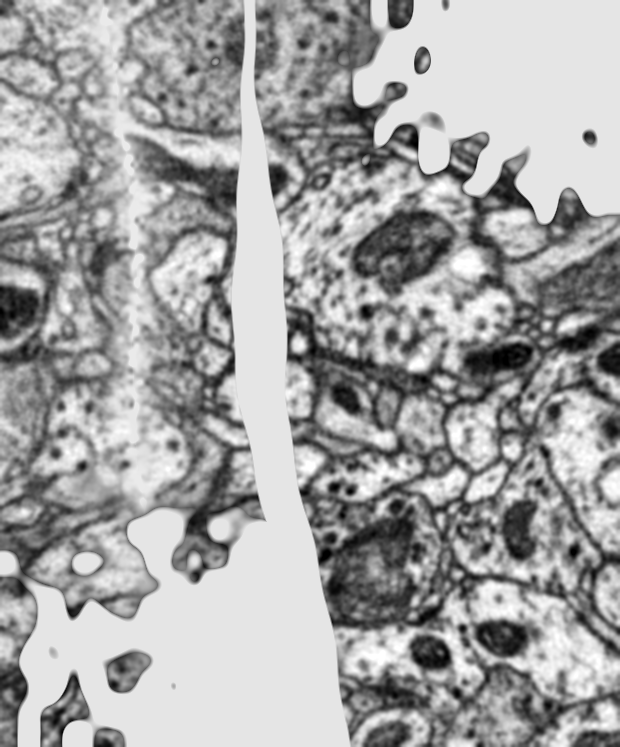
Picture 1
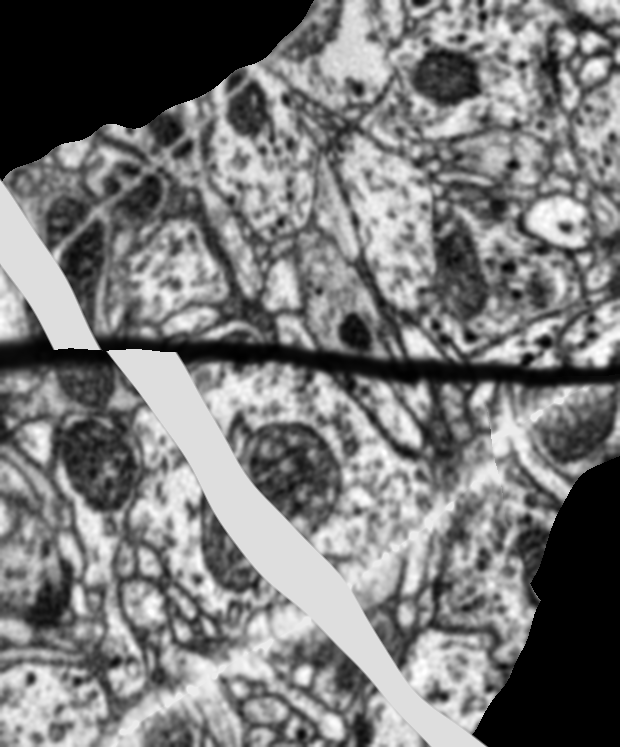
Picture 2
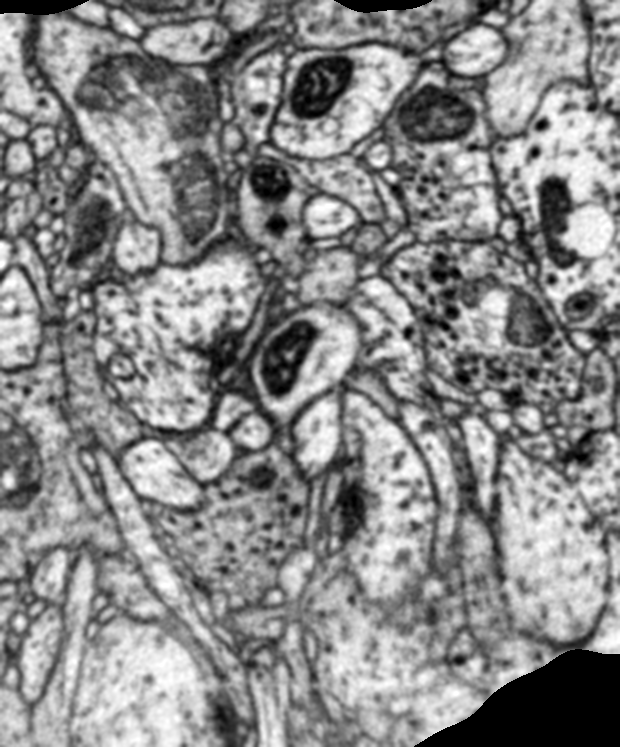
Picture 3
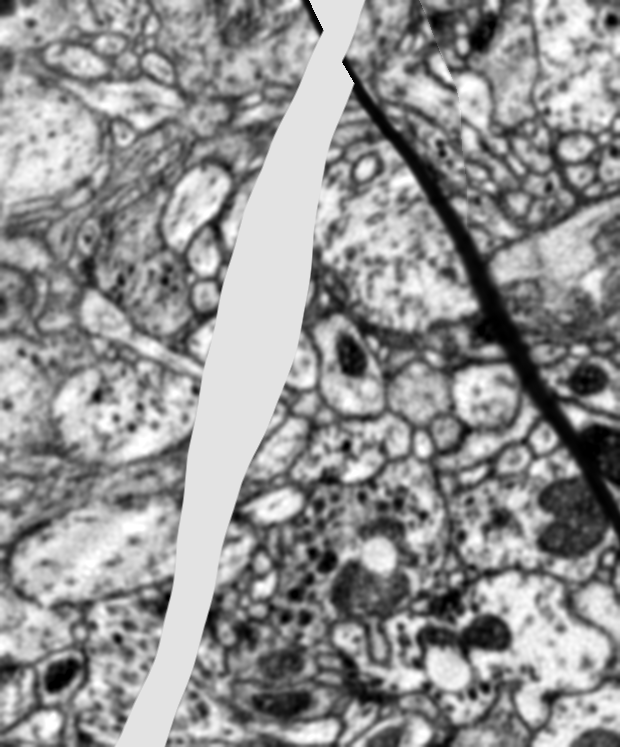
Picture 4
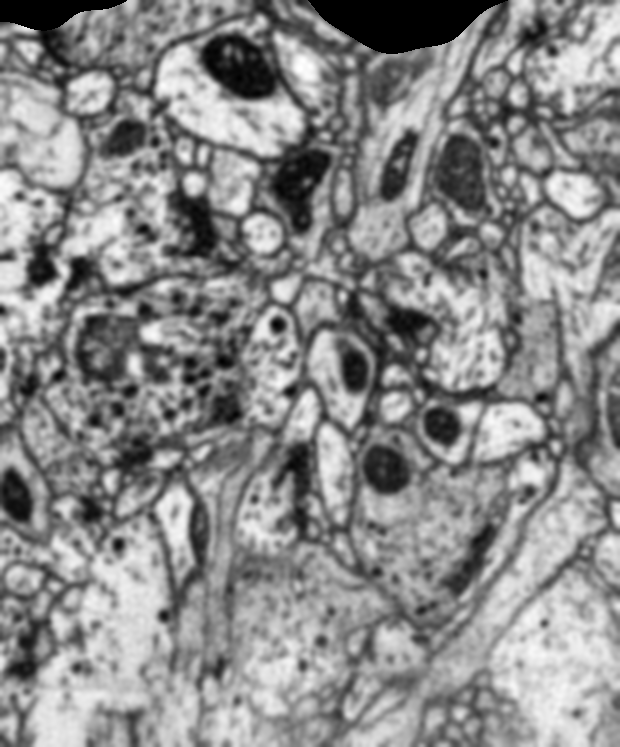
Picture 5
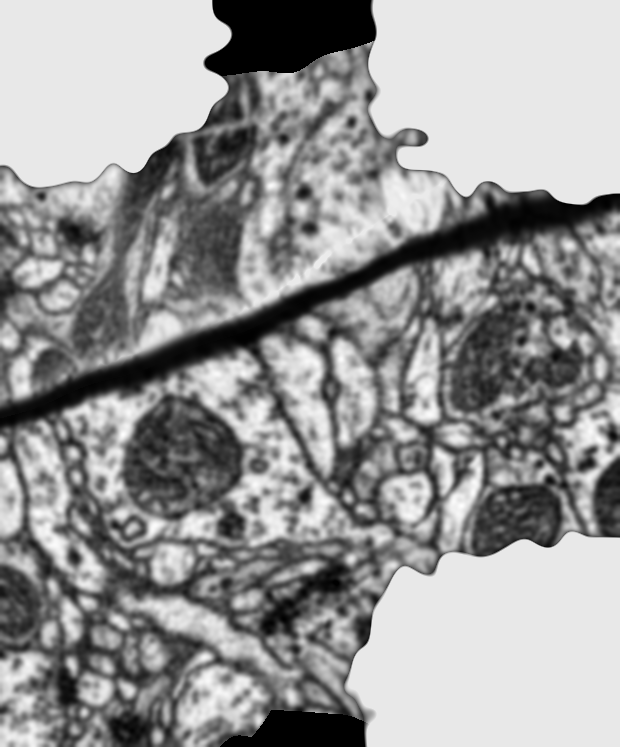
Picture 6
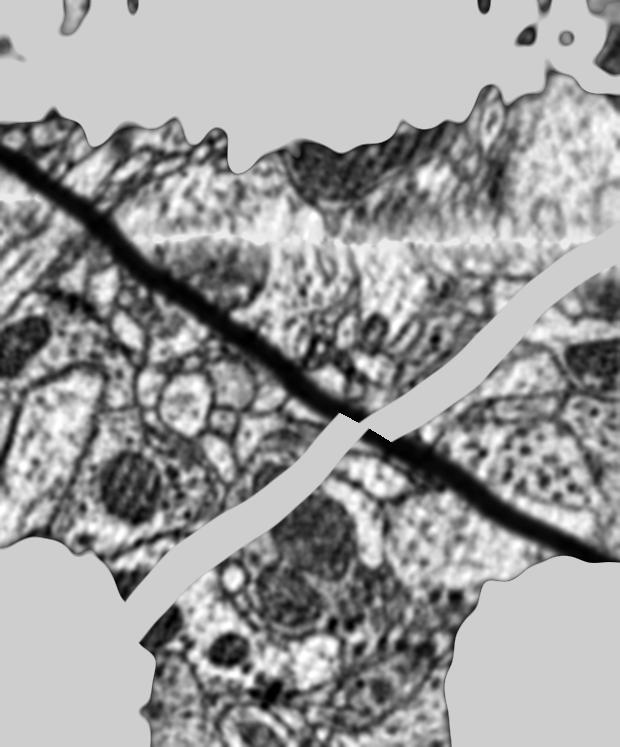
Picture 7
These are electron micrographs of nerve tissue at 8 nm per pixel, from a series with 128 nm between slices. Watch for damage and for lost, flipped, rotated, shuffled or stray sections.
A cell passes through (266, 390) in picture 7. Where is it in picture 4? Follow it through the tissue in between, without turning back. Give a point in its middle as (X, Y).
(346, 376)

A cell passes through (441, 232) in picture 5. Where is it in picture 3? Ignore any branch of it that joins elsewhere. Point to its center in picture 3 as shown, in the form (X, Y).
(137, 249)

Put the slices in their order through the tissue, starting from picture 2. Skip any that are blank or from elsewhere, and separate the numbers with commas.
2, 6, 7, 1, 4, 3, 5

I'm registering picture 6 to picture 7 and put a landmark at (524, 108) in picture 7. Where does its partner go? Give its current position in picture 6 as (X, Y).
(45, 221)

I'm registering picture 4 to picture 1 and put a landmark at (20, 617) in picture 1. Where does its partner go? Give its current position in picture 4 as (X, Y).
(18, 608)

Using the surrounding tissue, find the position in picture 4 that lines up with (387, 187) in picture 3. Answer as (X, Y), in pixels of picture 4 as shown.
(511, 455)

